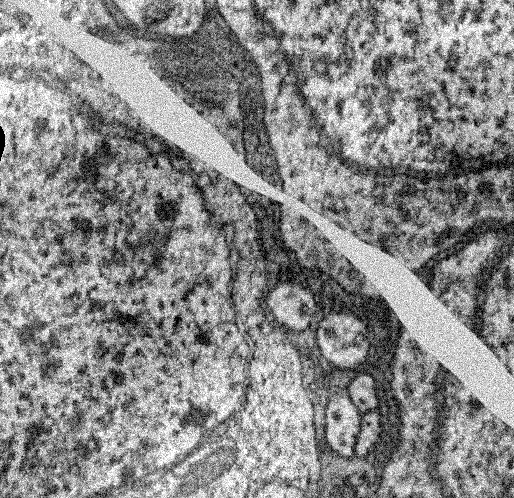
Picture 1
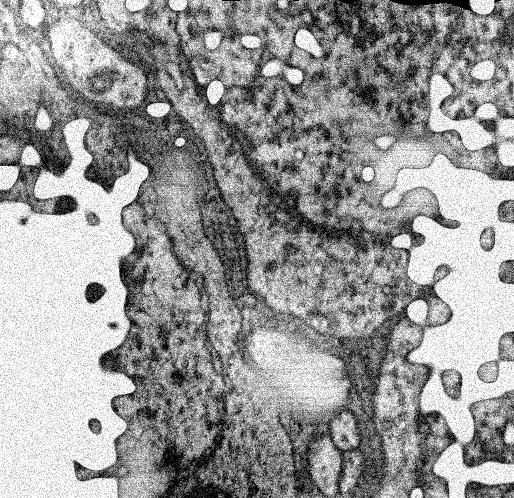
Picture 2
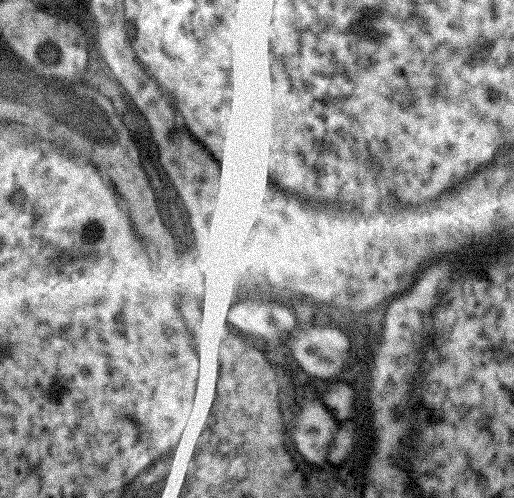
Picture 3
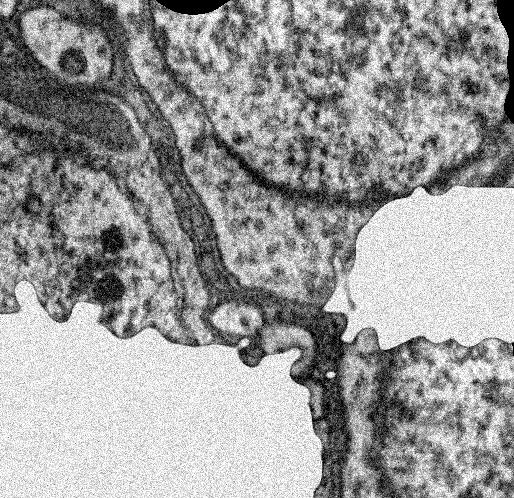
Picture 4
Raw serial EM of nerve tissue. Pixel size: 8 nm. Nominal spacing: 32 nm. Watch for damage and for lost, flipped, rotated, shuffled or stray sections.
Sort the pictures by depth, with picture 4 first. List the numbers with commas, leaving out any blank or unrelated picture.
4, 3, 1, 2

